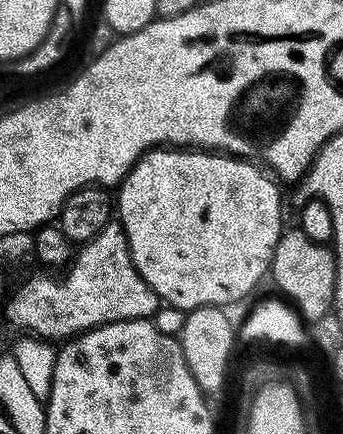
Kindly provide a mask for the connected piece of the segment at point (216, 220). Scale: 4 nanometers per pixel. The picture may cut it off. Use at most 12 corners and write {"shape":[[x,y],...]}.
{"shape":[[145,152],[117,187],[143,280],[248,298],[285,230],[250,159]]}

